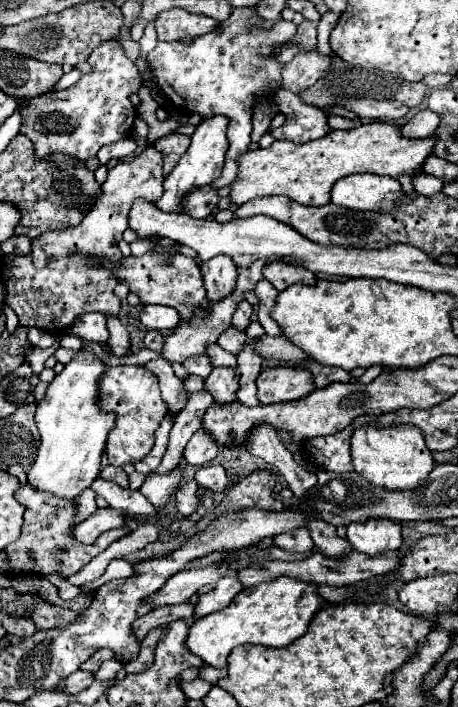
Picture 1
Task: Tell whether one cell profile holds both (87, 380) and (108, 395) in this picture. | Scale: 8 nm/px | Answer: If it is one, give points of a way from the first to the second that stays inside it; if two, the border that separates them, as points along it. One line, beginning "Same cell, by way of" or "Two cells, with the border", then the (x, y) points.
Two cells, with the border (104, 452), (107, 436), (114, 428), (116, 420), (115, 414), (106, 413), (98, 403), (98, 381), (103, 372), (108, 368)

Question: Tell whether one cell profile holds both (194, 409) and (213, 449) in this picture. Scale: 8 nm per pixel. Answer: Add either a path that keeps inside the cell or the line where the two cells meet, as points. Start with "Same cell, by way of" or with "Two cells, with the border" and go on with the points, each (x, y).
Two cells, with the border (183, 464), (183, 452), (189, 440), (195, 432), (202, 429)

